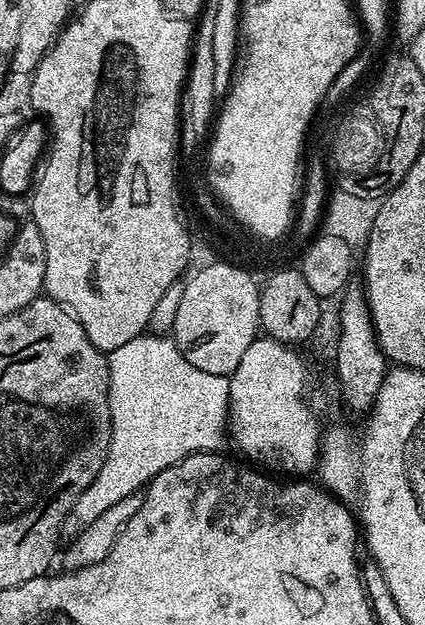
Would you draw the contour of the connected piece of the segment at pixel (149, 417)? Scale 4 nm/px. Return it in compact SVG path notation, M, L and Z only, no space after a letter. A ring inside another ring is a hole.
M145 333L107 352L110 401L110 449L98 477L74 501L60 530L71 541L102 513L124 498L137 494L162 469L197 451L219 452L226 443L228 417L227 375L194 369L171 337Z

